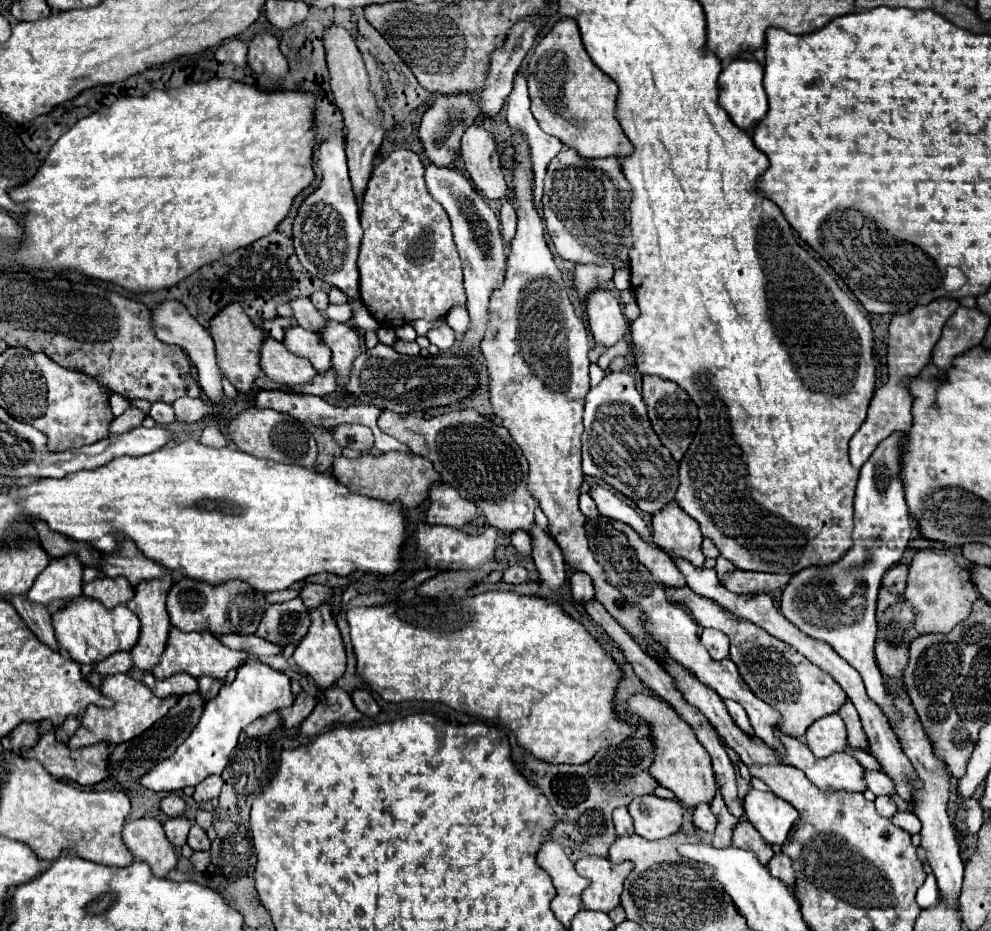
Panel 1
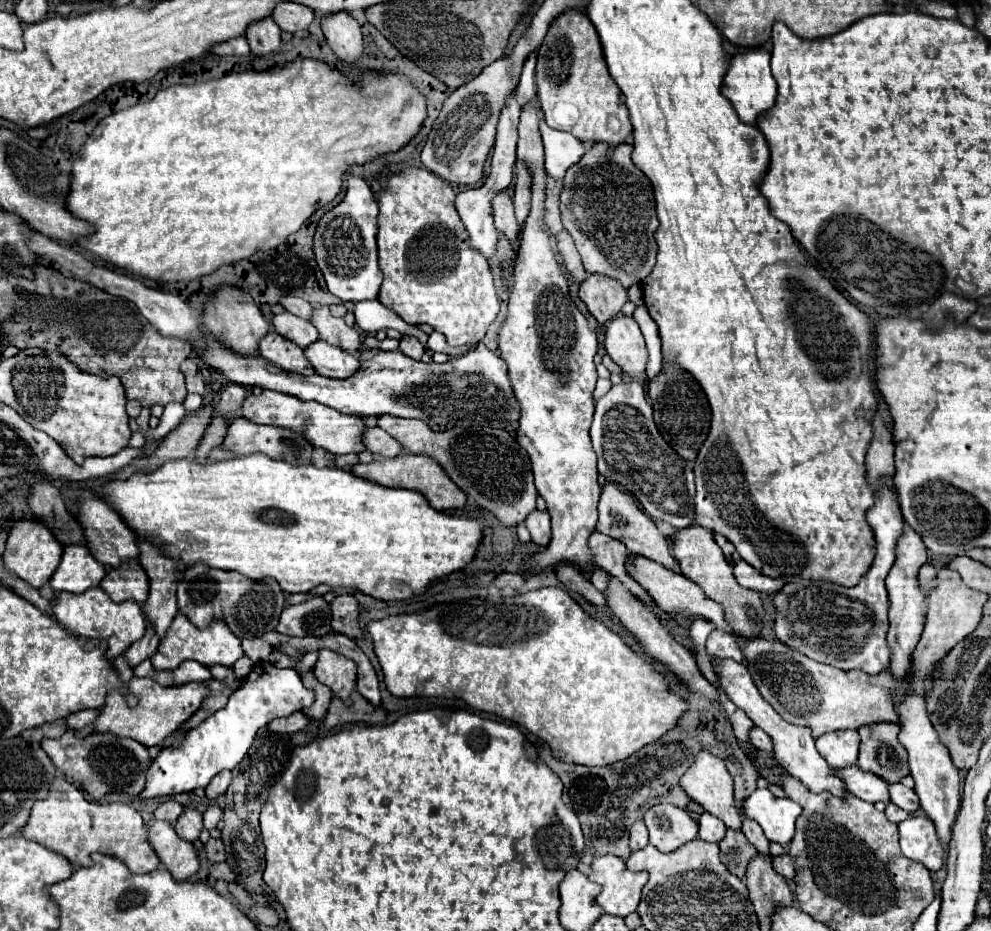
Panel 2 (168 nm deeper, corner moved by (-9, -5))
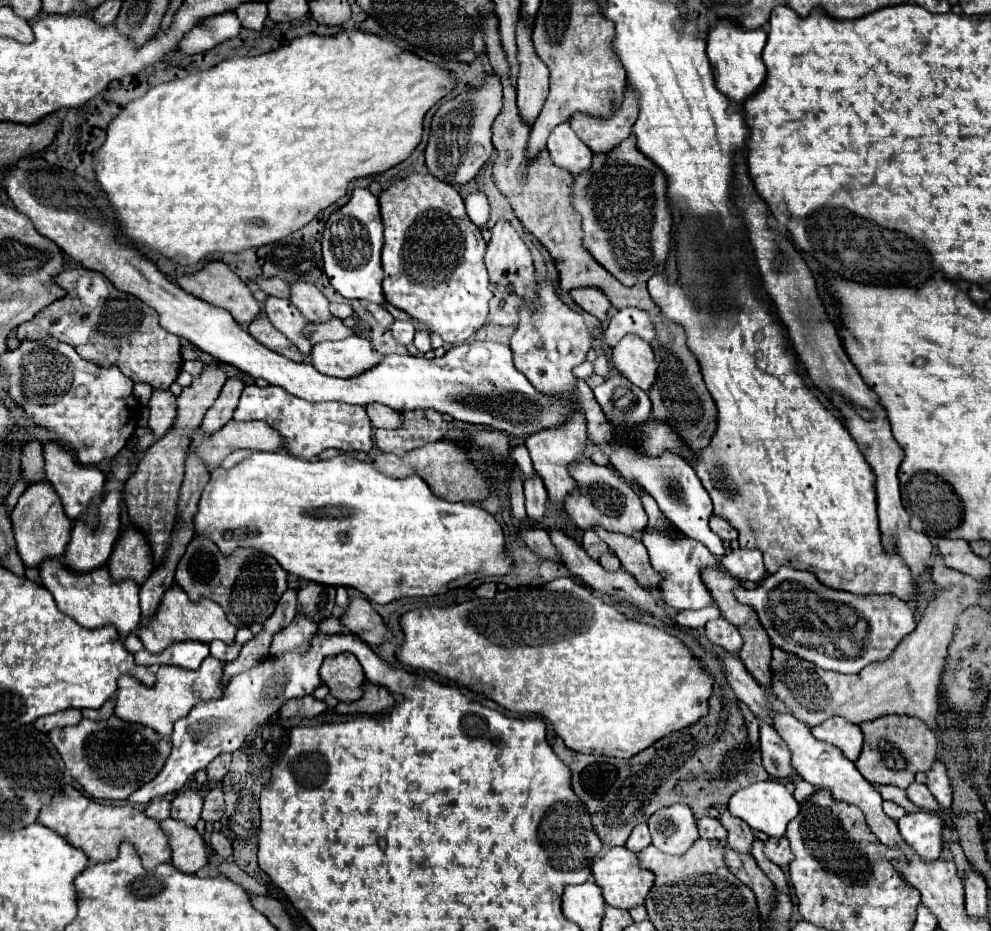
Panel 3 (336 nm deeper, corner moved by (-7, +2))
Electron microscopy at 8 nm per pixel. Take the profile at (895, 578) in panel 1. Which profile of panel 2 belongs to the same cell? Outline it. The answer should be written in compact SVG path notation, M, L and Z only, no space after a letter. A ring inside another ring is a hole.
M925 563L919 571L919 585L925 593L929 593L935 585L935 579L937 579L937 567L933 567L931 563Z

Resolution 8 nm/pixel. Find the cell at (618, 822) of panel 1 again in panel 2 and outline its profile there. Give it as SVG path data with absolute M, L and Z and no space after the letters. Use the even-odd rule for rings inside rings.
M637 821L633 827L631 827L631 837L629 837L629 847L631 851L637 851L641 847L645 847L649 843L647 839L647 827L643 821Z

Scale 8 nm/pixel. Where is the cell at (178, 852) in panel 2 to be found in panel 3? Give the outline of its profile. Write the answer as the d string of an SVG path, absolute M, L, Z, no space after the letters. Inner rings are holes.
M167 818L159 822L161 830L165 832L169 846L171 846L171 862L177 870L195 874L199 868L207 864L205 842L195 828L189 828L185 822Z

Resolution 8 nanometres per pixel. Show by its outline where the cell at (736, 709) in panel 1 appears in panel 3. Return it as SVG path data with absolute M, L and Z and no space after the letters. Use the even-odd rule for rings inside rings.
M761 722L761 752L763 752L763 766L775 778L787 778L793 772L791 756L787 754L787 746L783 746L779 734L773 726Z

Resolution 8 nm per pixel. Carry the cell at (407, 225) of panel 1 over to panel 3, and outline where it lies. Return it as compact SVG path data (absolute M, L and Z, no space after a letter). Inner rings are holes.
M411 172L407 178L397 180L381 192L379 206L385 226L385 244L381 254L385 300L409 316L425 322L447 344L455 346L467 342L487 322L489 300L493 294L489 290L489 274L483 264L487 244L481 230L469 220L463 198L451 184L439 182L435 176Z

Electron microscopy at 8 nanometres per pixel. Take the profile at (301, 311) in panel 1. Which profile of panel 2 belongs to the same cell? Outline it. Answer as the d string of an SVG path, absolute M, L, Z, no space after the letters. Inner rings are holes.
M293 295L281 297L279 303L285 307L285 311L289 311L289 313L293 313L297 317L303 317L303 319L309 319L311 313L313 313L313 305L307 303L305 299L301 299L301 297L293 297Z

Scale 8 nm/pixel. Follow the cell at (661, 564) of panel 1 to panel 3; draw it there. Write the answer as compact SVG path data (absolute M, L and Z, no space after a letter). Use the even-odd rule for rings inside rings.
M583 456L579 462L571 464L571 476L579 482L579 488L567 496L565 512L577 524L577 528L587 530L601 526L609 532L639 538L639 532L647 526L647 514L643 510L639 494L627 482L623 482L623 478L617 476L613 468L597 466L589 460L589 456Z

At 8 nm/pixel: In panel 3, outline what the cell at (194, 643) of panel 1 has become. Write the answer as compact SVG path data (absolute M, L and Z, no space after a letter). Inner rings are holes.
M173 586L171 590L167 590L167 594L163 596L163 602L159 604L159 614L155 614L155 618L151 618L151 626L139 626L139 630L137 630L137 636L141 638L145 650L149 650L151 654L161 654L171 644L189 642L189 640L203 642L203 644L221 640L225 644L233 644L235 634L237 634L237 628L233 624L229 624L229 620L225 618L219 604L211 602L209 598L191 602L179 586Z

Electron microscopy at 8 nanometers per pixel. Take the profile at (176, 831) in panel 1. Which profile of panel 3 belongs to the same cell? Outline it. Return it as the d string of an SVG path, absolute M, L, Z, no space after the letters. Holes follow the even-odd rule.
M185 790L179 792L177 798L171 802L171 818L181 820L187 826L195 826L197 820L201 818L201 808L203 808L201 796L193 790Z

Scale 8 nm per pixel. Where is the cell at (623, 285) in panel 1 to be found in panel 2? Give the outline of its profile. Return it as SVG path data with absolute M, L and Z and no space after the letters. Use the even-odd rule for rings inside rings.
M595 143L565 175L561 217L589 273L613 277L625 289L641 283L655 265L655 231L659 227L651 181L631 161L631 145L611 149Z

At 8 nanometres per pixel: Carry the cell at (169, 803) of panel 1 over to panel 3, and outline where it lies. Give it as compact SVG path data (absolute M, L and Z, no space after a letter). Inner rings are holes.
M155 798L149 802L145 814L155 820L165 820L169 816L169 810L171 810L171 802L167 798Z

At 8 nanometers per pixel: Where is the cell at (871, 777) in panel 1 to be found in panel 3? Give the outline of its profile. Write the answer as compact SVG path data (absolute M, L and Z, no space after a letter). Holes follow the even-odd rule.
M913 782L913 784L907 786L905 792L907 792L909 802L913 802L917 808L925 808L925 810L931 810L931 812L939 812L941 810L941 806L935 802L935 798L931 796L931 792L927 790L925 784Z

